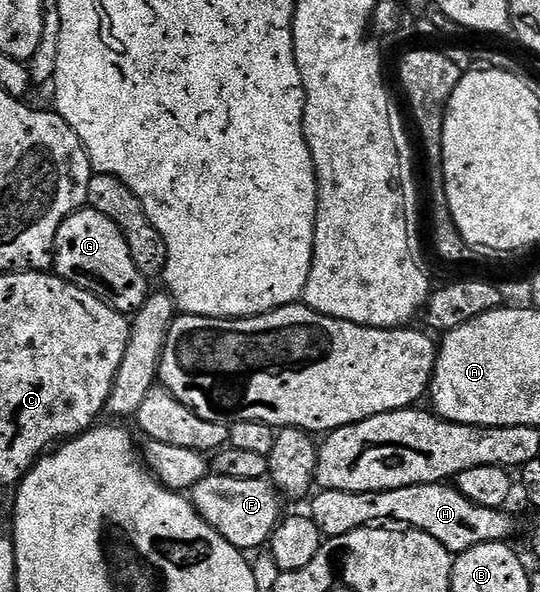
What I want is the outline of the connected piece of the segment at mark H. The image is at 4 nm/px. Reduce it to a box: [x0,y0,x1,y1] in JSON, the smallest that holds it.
[307,482,513,554]

